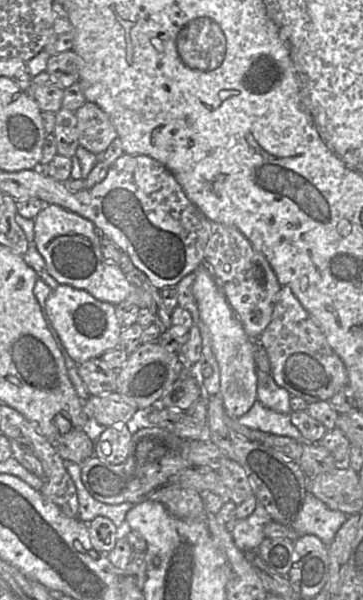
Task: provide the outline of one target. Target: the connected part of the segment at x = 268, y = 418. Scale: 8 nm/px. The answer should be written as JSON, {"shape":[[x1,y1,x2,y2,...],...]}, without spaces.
{"shape":[[256,400,251,409,237,418,239,424,262,432,291,437,304,444,300,431,291,423,290,414,283,414,263,406]]}

